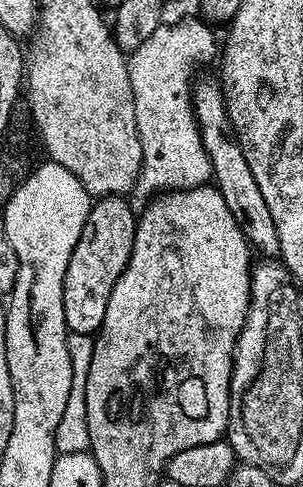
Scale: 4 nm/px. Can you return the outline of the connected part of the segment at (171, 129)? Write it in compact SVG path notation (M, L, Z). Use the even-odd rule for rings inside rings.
M195 16L162 23L128 56L132 98L136 102L136 130L140 130L142 147L138 184L144 191L154 192L150 194L199 188L212 180L208 150L204 150L200 138L190 90L196 76L194 67L208 63L213 56L215 59L216 44L214 48L214 32L210 29L213 27Z

